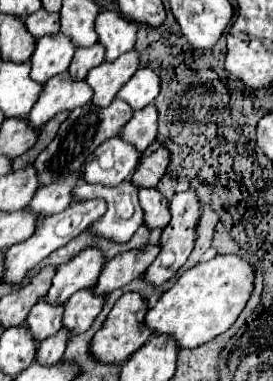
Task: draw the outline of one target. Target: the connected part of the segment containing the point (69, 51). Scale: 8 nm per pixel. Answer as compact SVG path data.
M62 33L42 37L36 43L36 51L30 57L32 81L38 81L40 85L44 85L50 77L66 73L74 51L76 51L76 47L72 45L72 41L66 35L62 37Z

